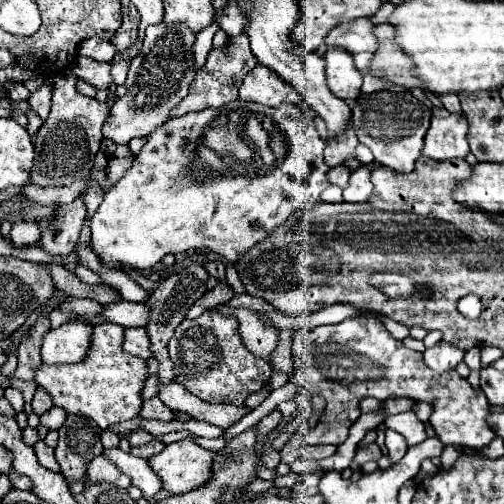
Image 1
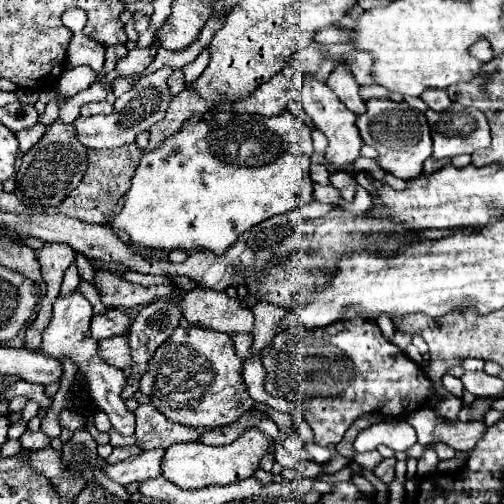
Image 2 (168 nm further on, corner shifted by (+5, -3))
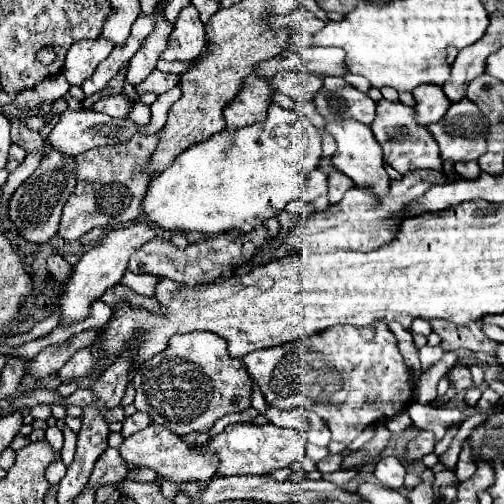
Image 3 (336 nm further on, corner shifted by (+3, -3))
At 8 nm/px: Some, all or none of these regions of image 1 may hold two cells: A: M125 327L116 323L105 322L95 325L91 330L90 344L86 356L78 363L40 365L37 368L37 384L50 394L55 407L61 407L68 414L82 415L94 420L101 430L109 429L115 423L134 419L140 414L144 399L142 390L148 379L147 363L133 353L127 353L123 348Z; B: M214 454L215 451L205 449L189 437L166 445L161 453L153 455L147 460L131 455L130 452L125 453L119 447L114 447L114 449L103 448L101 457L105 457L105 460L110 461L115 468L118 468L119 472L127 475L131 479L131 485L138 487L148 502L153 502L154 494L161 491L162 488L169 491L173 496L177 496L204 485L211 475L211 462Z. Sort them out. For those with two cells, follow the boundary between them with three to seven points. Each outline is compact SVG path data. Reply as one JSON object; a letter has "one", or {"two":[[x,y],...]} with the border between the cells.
{"A":"one","B":{"two":[[147,459],[147,464],[161,481],[163,487]]}}

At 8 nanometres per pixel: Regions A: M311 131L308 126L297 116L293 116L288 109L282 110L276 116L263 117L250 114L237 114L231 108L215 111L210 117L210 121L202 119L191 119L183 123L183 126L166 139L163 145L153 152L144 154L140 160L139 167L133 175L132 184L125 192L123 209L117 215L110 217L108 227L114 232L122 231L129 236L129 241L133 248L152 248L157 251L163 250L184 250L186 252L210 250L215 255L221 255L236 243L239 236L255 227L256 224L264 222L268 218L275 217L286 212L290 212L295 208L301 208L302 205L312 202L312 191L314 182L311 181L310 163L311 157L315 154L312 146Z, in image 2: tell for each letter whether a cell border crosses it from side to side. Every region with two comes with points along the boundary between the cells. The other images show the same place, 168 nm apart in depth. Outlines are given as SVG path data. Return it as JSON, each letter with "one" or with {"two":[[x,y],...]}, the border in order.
{"A":"one"}

